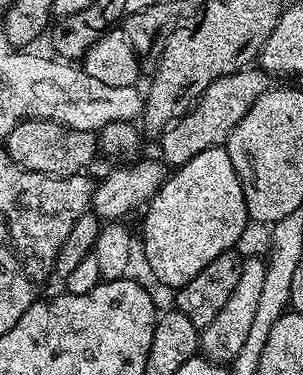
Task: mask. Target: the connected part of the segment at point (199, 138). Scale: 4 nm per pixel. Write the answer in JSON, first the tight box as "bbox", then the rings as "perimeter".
{"bbox":[158,69,269,168],"perimeter":[[[263,69],[252,70],[235,71],[226,77],[218,77],[218,81],[214,81],[210,89],[202,93],[202,97],[181,119],[177,119],[159,132],[158,155],[169,168],[182,166],[186,161],[198,157],[198,153],[206,153],[206,149],[227,144],[230,133],[236,128],[238,121],[242,121],[242,117],[250,113],[250,105],[254,105],[254,101],[258,101],[258,97],[262,97],[262,93],[269,90],[269,72]]]}

